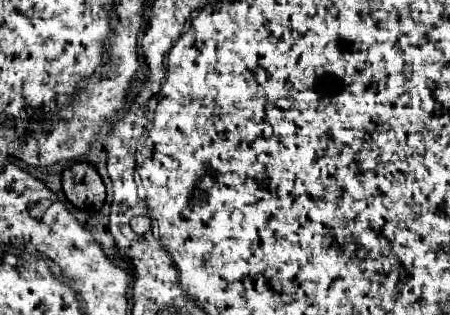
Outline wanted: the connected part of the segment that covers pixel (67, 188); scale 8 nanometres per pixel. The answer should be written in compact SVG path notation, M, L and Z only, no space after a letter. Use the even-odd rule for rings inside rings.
M75 163L63 171L63 193L77 209L101 209L105 203L105 185L89 163Z

